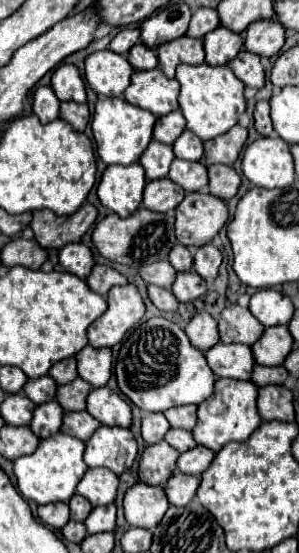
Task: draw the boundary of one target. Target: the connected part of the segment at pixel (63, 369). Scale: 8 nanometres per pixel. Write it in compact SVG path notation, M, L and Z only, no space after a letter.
M70 357L70 359L64 359L64 361L58 361L52 369L50 369L50 377L54 377L54 381L58 385L64 385L64 383L70 383L78 377L78 371L76 371L76 359Z

